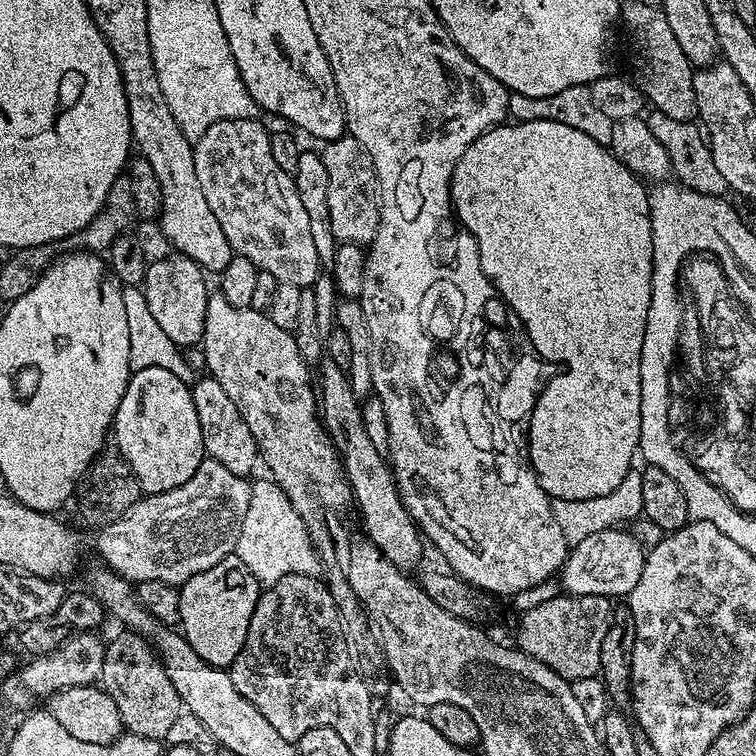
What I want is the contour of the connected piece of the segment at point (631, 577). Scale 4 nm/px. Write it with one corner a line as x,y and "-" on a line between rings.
620,526
598,530
598,534
590,534
590,538
582,538
582,542
571,545
562,569
563,591
570,596
626,598
632,593
634,586
638,586
638,578
642,578
645,555
645,545
631,531

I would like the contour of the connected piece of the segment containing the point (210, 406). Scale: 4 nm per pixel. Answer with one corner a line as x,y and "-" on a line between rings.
201,375
191,385
191,389
194,410
198,410
198,426
202,426
205,457
222,462
222,466
226,466
226,470
231,470
234,474
251,477
252,467
258,464
258,449
254,434
250,434
250,426
246,426
246,418
238,414
238,406
234,406
233,400
226,395
226,390
218,386
213,376

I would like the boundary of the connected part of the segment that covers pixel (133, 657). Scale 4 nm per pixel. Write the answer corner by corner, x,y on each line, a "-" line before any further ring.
131,630
121,633
121,636
107,641
99,683
104,692
114,698
121,725
131,735
163,741
170,726
174,726
174,718
178,718
182,711
178,690
174,690
174,682
170,682
166,674
164,661
156,655
151,643

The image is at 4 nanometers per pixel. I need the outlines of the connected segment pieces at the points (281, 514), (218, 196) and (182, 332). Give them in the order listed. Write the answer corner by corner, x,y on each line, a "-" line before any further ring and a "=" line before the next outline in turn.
270,478
251,481
250,506
246,506
246,518
238,534
234,555
246,562
246,570
254,574
261,586
267,586
286,578
290,574
306,574
319,577
320,556
304,519
294,510
290,498
=
259,119
214,122
214,126
210,126
210,130
206,130
206,134
202,134
202,138
194,141
192,150
194,154
194,174
198,174
198,182
202,182
202,194
206,194
206,206
210,206
210,210
214,210
214,218
218,218
218,226
222,226
222,234
226,234
226,242
230,242
235,255
254,262
254,266
261,272
274,274
277,284
290,282
290,286
298,286
301,289
311,288
316,277
321,275
322,265
318,258
318,249
314,246
310,235
310,218
306,215
305,208
302,207
302,198
298,198
298,190
296,189
293,173
282,170
282,166
278,166
278,162
274,162
274,154
270,154
272,137
269,129
264,129
260,123
=
177,252
153,259
144,276
142,291
153,317
166,336
179,348
199,345
205,332
205,312
210,290
206,288
206,274
189,256

